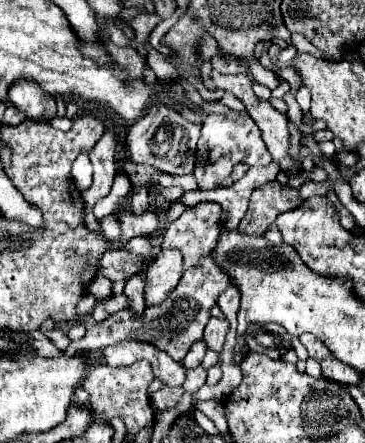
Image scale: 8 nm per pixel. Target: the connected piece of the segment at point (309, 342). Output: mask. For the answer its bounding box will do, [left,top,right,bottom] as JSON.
[300,333,332,361]

